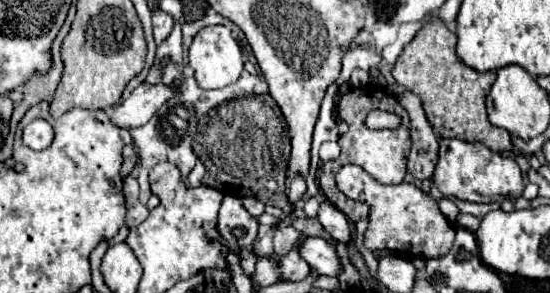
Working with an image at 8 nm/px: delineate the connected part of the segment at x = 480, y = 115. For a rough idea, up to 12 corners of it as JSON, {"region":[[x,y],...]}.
{"region":[[429,19],[397,59],[439,137],[513,151],[491,125],[495,73],[459,61],[457,35]]}

